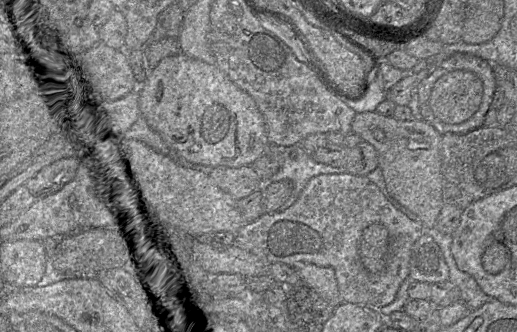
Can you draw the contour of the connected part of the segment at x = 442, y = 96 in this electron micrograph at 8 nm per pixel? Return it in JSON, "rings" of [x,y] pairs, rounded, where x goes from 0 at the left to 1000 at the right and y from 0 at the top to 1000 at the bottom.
{"rings":[[[876,211],[841,247],[832,286],[832,325],[853,367],[888,373],[923,337],[932,289],[934,250],[919,220]]]}

